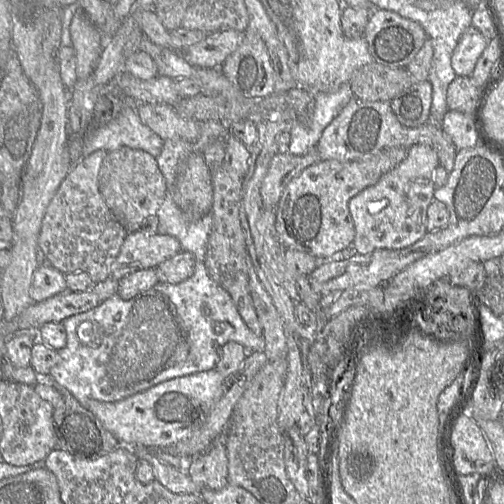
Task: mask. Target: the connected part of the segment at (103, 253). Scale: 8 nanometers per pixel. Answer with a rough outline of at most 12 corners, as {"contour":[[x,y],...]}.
{"contour":[[107,153],[73,165],[46,209],[41,263],[110,276],[128,235],[99,191]]}

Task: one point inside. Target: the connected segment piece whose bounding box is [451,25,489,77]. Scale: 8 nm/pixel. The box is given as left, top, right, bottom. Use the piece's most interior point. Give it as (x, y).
(472, 43)

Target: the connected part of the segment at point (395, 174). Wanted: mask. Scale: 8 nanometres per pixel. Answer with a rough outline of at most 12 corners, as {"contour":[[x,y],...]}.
{"contour":[[438,155],[404,160],[349,200],[350,247],[402,249],[447,227]]}

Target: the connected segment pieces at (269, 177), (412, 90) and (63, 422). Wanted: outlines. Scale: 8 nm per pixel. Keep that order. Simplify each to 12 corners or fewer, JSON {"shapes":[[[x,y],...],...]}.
{"shapes":[[[276,154],[260,188],[263,210],[275,209],[288,183],[320,160]],[[428,80],[413,83],[390,101],[409,128],[427,122],[432,101]],[[70,392],[53,412],[55,448],[96,459],[120,441]]]}

